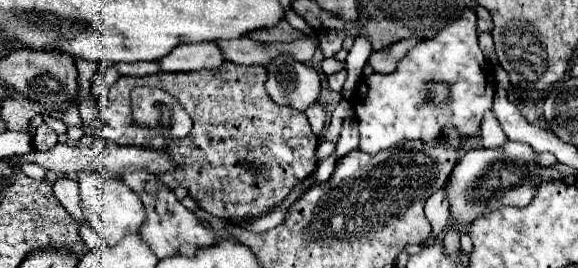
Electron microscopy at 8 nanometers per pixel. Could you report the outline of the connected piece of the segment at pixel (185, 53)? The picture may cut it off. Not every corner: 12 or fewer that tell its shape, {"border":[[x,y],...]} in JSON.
{"border":[[185,43],[159,61],[163,71],[217,71],[217,43]]}

